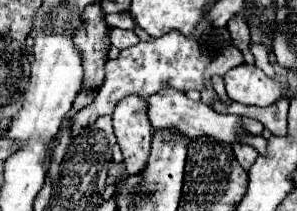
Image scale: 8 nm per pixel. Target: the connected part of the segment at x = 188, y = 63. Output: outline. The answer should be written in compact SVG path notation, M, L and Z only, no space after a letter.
M171 30L171 32L163 34L163 36L159 36L157 40L141 42L137 46L121 50L119 58L107 60L107 64L105 64L105 80L103 80L103 86L99 88L97 98L87 108L79 110L73 116L73 136L79 134L91 122L95 122L97 116L111 114L115 104L121 98L125 98L129 94L137 94L137 96L147 98L147 96L163 90L165 86L171 86L171 88L181 90L181 92L191 90L191 88L199 90L201 100L211 106L213 102L219 100L213 86L205 86L205 82L203 82L203 72L211 62L213 62L213 58L203 52L203 48L199 46L199 42L193 36L185 36L185 34L177 32L177 30Z

